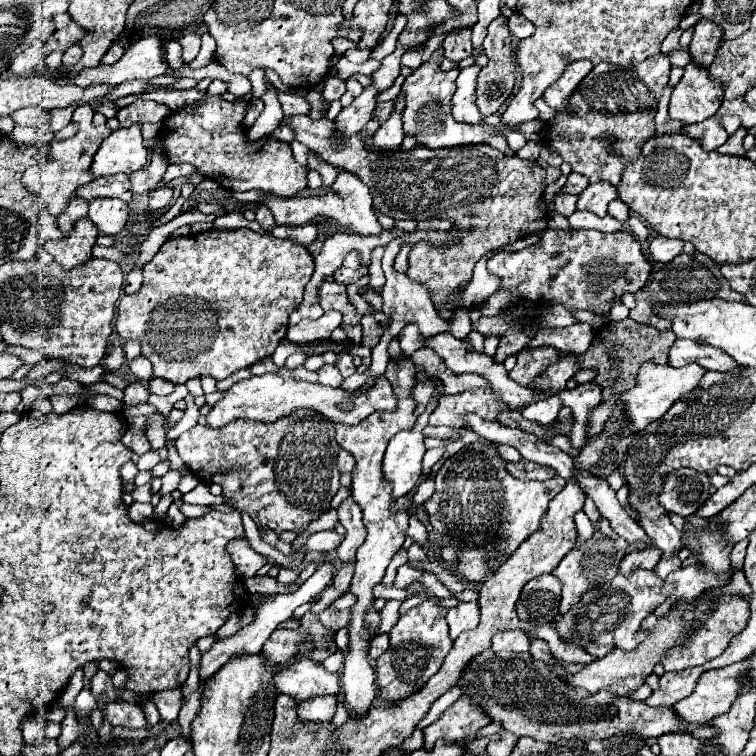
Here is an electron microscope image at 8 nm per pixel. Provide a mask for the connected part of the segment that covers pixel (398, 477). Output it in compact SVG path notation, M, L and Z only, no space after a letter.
M438 401L427 404L425 412L417 418L417 424L411 430L401 430L387 444L383 458L383 474L387 476L387 480L393 482L395 498L409 494L421 478L421 460L425 454L423 428L427 426L427 420L437 404Z

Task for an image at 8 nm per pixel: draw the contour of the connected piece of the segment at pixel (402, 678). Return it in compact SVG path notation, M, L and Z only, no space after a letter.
M411 582L407 588L413 596L427 594L429 598L421 602L419 606L411 608L407 614L403 614L397 624L389 632L389 648L375 660L375 672L377 672L377 684L381 688L381 694L385 700L395 702L401 700L415 690L419 690L441 666L443 658L449 654L453 640L449 638L449 626L445 620L447 608L439 604L439 598L431 594L421 582Z

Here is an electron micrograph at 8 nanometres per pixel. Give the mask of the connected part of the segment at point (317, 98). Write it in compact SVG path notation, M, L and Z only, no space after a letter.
M309 90L309 92L307 92L307 96L305 96L305 100L307 100L307 102L309 102L309 106L311 106L311 112L309 112L309 116L311 116L313 120L319 120L319 118L323 118L327 102L323 100L321 92L319 92L319 90Z

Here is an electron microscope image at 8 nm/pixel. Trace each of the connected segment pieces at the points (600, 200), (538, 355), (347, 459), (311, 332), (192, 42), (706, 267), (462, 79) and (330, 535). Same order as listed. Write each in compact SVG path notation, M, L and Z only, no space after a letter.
M607 182L589 184L577 200L577 210L589 210L597 216L607 216L607 204L617 198L617 188Z
M539 346L539 348L525 348L517 354L517 364L509 372L509 376L521 384L529 386L537 376L541 376L557 358L567 356L569 352L561 352L553 346Z
M340 448L337 456L337 466L341 468L341 472L345 470L345 472L351 474L355 466L355 460L346 450Z
M335 310L327 311L317 320L301 320L297 326L289 326L287 338L291 342L315 342L328 339L332 331L342 323L342 315Z
M188 33L181 36L178 42L182 46L182 59L186 64L197 57L201 48L201 36L199 34Z
M683 252L669 264L661 264L651 274L649 282L639 292L635 292L635 298L637 298L637 306L629 312L629 318L633 318L635 322L641 322L641 324L651 324L659 332L669 330L671 322L663 320L661 316L655 316L657 304L687 304L687 302L711 300L711 298L721 298L721 300L729 300L729 302L745 302L743 294L731 290L729 282L719 272L719 264L701 252L695 252L695 254Z
M477 66L463 68L457 78L457 92L453 96L453 116L459 122L467 124L479 124L483 126L483 114L475 106L475 92L473 92L473 72L477 72Z
M323 530L323 532L317 532L317 534L309 536L309 540L307 540L301 548L305 548L307 552L311 552L311 550L331 552L331 550L335 550L341 542L343 542L343 538L341 538L335 530Z

